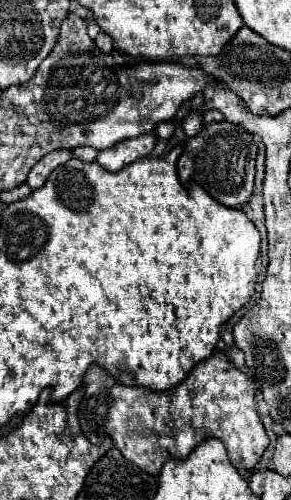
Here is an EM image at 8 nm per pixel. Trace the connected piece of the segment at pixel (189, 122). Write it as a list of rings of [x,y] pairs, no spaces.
[[[191,112],[185,120],[183,120],[183,130],[185,130],[185,138],[193,138],[199,134],[203,122],[201,122],[201,114]]]

